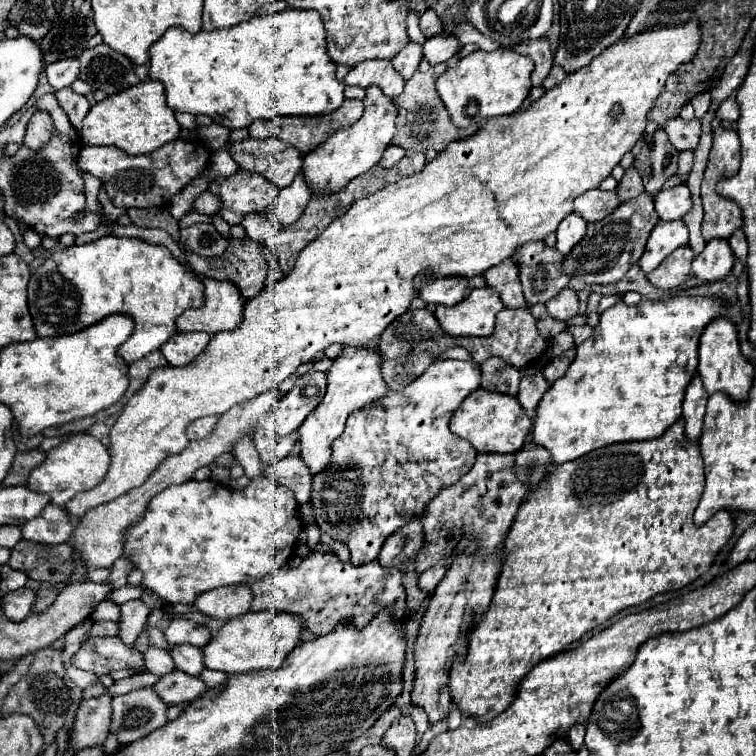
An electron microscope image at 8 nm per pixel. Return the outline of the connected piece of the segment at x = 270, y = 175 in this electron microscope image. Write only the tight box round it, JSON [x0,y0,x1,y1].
[229,138,303,190]

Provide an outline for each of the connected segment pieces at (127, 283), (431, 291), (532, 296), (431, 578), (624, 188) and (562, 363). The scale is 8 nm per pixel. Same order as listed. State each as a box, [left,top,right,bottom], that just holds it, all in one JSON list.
[[29,236,203,364],[417,276,485,306],[513,242,569,304],[419,566,445,592],[617,166,643,202],[543,350,575,384]]

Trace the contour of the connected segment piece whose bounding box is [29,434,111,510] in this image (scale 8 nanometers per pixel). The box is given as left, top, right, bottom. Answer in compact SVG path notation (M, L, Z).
M91 434L71 436L67 442L63 442L61 446L47 452L45 462L41 466L37 466L33 470L33 474L29 476L29 488L37 490L41 494L49 494L53 498L53 504L57 504L59 508L65 510L67 502L75 494L95 488L105 478L109 464L111 464L109 450L95 436L91 436Z

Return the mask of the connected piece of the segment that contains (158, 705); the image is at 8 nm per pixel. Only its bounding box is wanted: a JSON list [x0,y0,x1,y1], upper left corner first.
[111,688,167,744]

